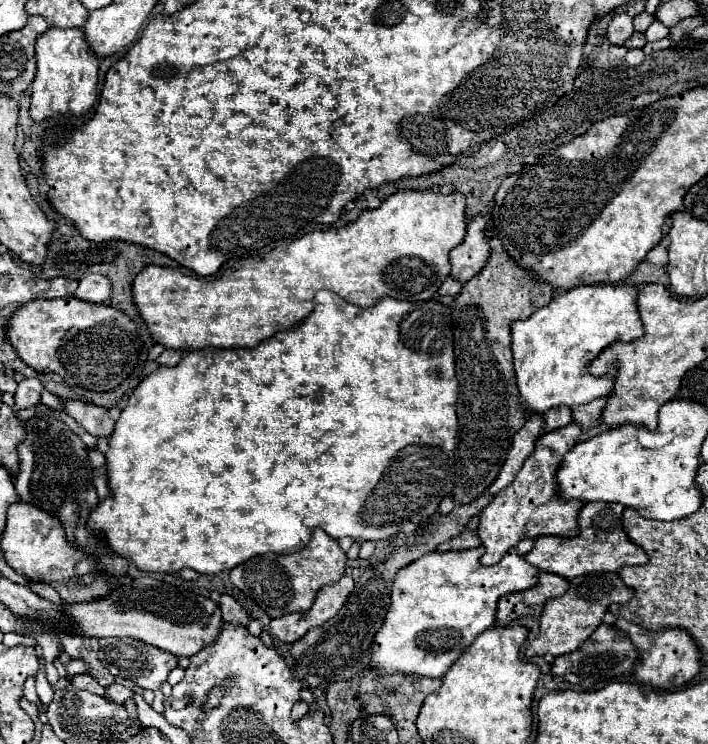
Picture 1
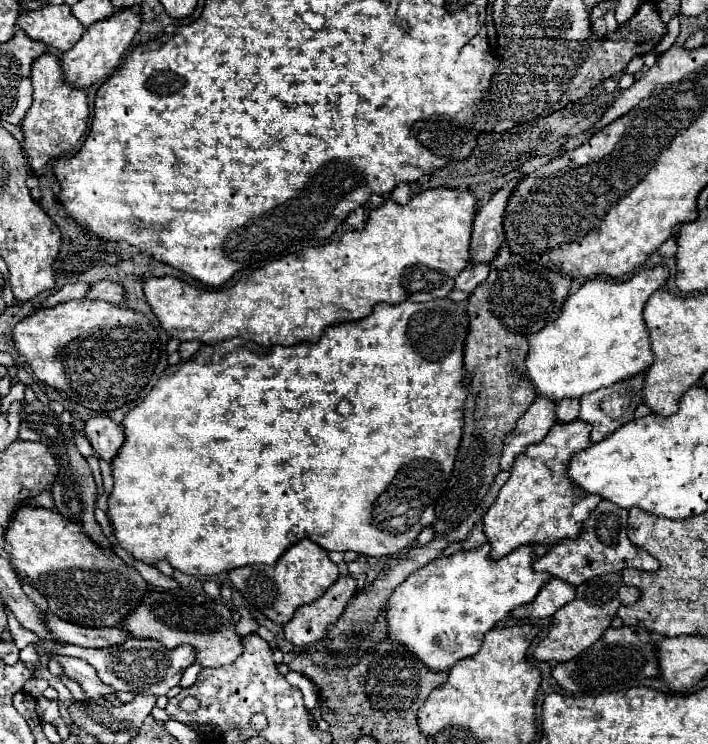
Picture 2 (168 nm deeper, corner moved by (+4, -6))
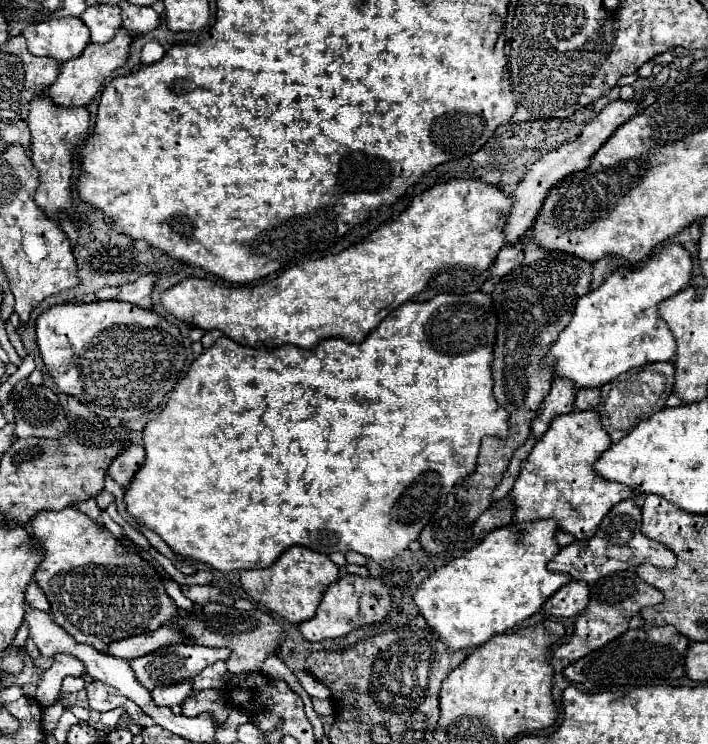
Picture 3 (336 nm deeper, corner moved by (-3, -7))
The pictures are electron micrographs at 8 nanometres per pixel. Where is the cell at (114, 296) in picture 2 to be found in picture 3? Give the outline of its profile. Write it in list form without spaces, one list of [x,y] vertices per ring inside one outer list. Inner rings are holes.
[[[146,274],[140,276],[134,284],[126,284],[120,288],[120,294],[116,300],[120,302],[130,302],[140,308],[152,308],[152,288],[158,280],[158,274]]]

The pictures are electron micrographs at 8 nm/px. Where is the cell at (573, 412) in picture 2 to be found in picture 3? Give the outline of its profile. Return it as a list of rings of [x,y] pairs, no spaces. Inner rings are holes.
[[[582,388],[576,394],[576,408],[578,410],[590,410],[598,408],[600,404],[600,388]]]

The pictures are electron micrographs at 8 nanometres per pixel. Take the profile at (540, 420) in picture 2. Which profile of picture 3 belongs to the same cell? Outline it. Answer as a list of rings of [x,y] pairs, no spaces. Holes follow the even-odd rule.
[[[556,376],[552,382],[552,390],[546,396],[546,400],[540,404],[536,418],[532,420],[532,434],[542,436],[550,422],[560,416],[560,414],[568,414],[574,412],[574,398],[576,398],[576,386],[570,384],[570,380]]]

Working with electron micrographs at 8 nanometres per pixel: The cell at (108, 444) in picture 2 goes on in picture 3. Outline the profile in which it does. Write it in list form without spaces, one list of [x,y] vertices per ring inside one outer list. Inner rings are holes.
[[[132,442],[126,452],[122,452],[122,456],[118,456],[112,464],[108,474],[126,490],[134,478],[134,474],[140,470],[140,466],[144,464],[144,450],[142,444]]]

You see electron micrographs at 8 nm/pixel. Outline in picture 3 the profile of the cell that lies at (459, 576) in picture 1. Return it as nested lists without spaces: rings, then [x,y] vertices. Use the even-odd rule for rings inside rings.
[[[552,518],[492,530],[470,552],[438,568],[422,582],[414,594],[420,614],[450,650],[474,650],[492,636],[514,628],[536,614],[554,592],[572,580],[568,574],[554,574],[546,568],[560,550],[554,538],[556,532],[558,522]]]

